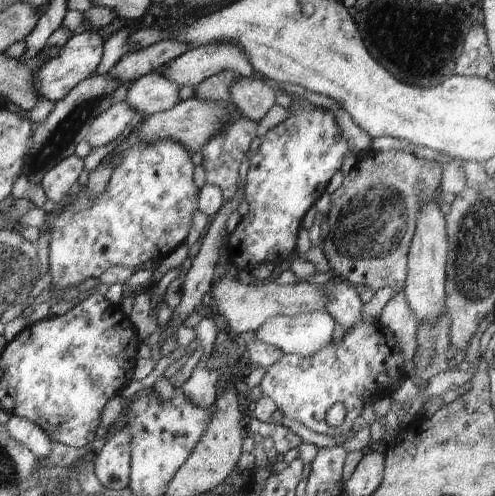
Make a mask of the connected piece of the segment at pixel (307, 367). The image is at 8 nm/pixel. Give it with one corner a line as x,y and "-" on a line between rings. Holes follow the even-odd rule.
361,320
357,326
345,331
340,345
333,340
329,346
313,356
287,353
266,368
260,386
264,396
269,396
285,418
295,420
317,434
345,436
353,423
361,418
365,398
378,400
393,394
398,382
406,379
405,358
393,332
382,323
-
335,403
345,406
346,416
340,426
330,426
325,414

